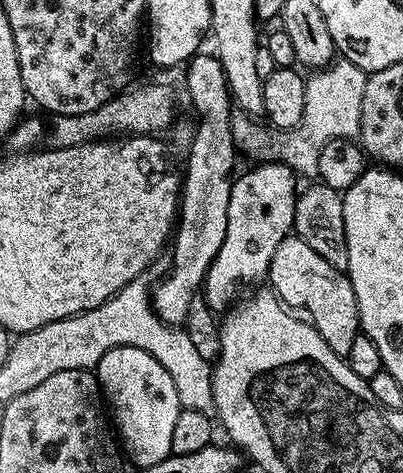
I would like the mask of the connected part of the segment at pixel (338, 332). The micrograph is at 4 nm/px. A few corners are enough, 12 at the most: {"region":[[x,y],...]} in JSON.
{"region":[[296,234],[267,284],[335,354],[361,332],[355,290]]}

